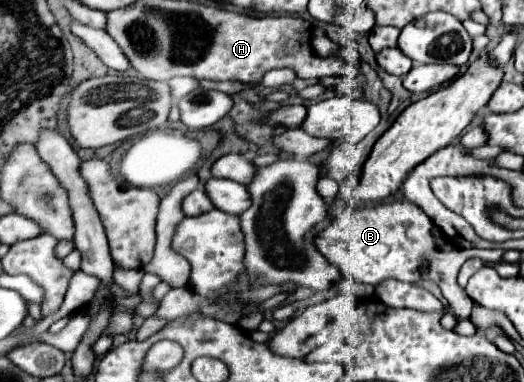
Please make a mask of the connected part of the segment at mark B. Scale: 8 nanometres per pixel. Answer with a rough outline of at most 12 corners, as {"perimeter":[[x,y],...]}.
{"perimeter":[[410,202],[344,210],[318,250],[344,278],[432,280],[458,320],[464,260]]}

